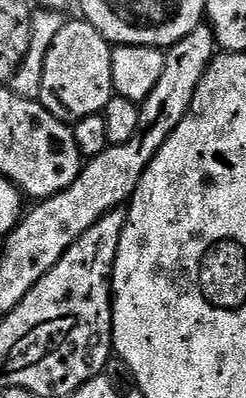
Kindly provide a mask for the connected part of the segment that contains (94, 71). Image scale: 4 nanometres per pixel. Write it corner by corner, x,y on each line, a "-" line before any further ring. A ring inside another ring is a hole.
83,18
62,25
57,30
56,37
49,42
48,53
44,56
44,69
40,72
39,101
50,104
50,96
106,94
106,90
115,91
112,49
113,45
109,44
107,38
-
60,88
64,90
60,92
-
96,88
104,88
104,92
96,92

